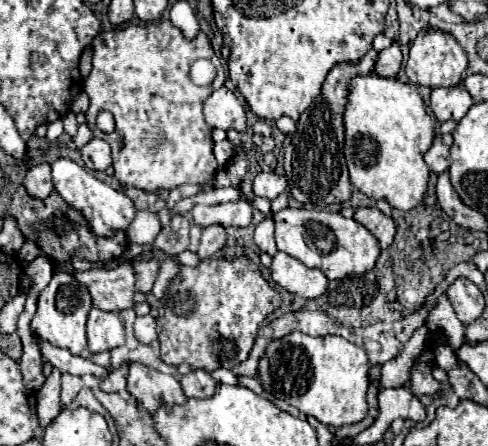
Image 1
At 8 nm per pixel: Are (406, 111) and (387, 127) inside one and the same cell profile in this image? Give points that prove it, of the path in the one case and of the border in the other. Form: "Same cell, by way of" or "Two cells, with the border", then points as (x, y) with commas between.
Same cell, by way of (396, 117)

